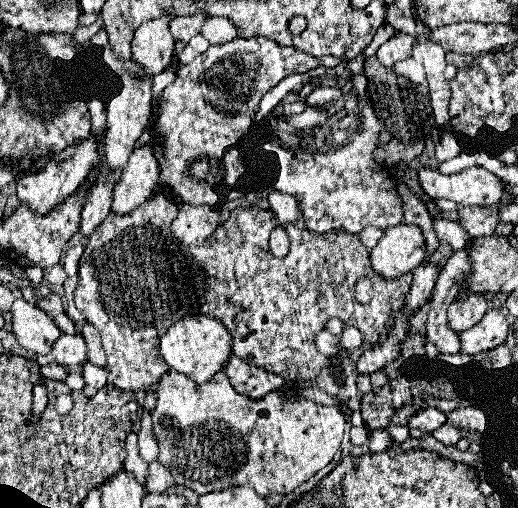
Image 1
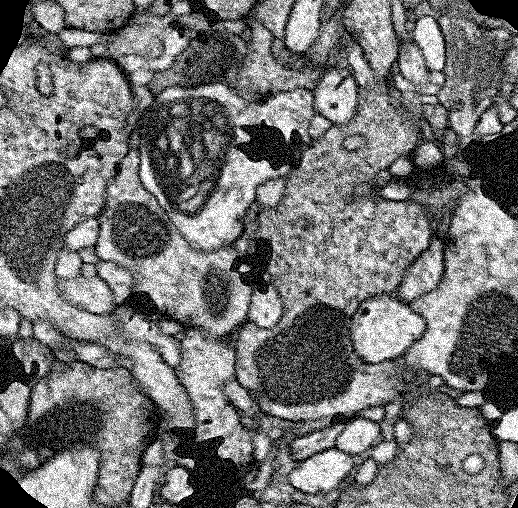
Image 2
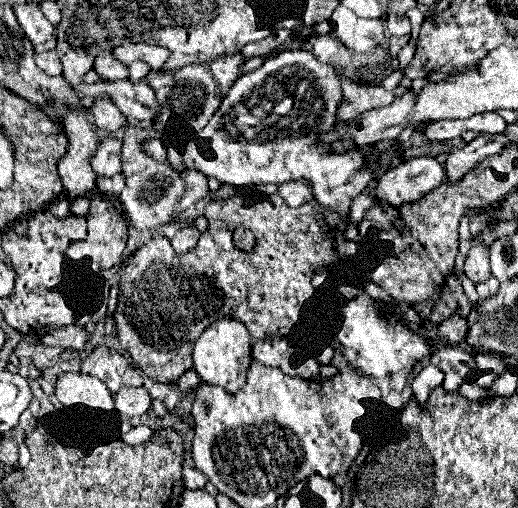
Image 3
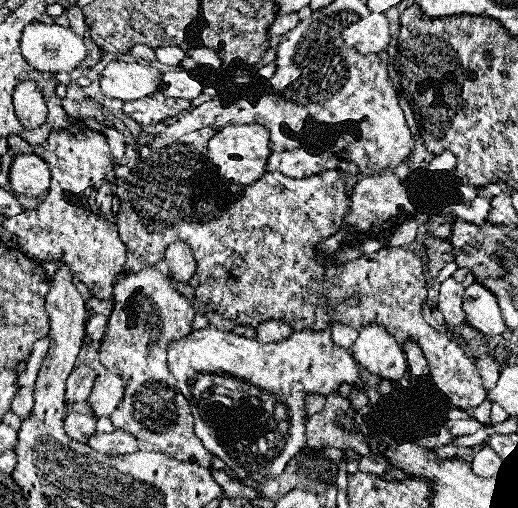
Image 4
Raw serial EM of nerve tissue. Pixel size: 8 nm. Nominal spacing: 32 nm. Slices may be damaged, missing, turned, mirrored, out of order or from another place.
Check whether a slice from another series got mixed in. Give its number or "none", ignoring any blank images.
none

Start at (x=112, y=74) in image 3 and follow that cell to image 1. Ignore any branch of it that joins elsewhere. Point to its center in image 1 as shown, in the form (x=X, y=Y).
(x=183, y=29)

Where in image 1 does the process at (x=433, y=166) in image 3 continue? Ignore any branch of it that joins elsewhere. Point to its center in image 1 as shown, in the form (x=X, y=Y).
(x=402, y=249)

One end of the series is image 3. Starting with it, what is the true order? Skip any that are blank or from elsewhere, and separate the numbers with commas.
3, 4, 2, 1

